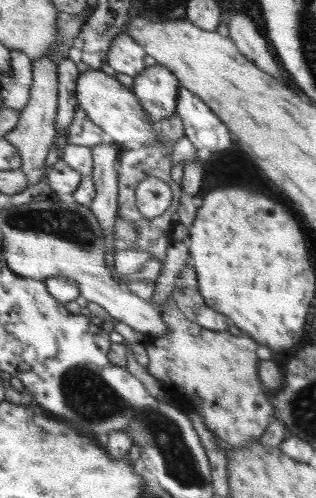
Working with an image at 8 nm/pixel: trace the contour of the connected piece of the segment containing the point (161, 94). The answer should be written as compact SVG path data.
M159 62L135 79L134 92L149 112L154 126L174 118L179 112L181 87L180 79L172 68Z

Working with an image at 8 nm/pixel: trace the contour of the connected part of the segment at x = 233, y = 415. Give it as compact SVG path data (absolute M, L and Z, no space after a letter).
M171 298L161 309L169 324L169 333L157 337L153 346L147 346L147 350L150 356L149 370L164 383L165 400L187 414L201 414L207 426L232 447L244 448L249 442L259 439L272 421L272 406L268 402L268 390L262 386L263 381L258 380L256 340L245 334L235 336L229 331L210 330L188 318Z

